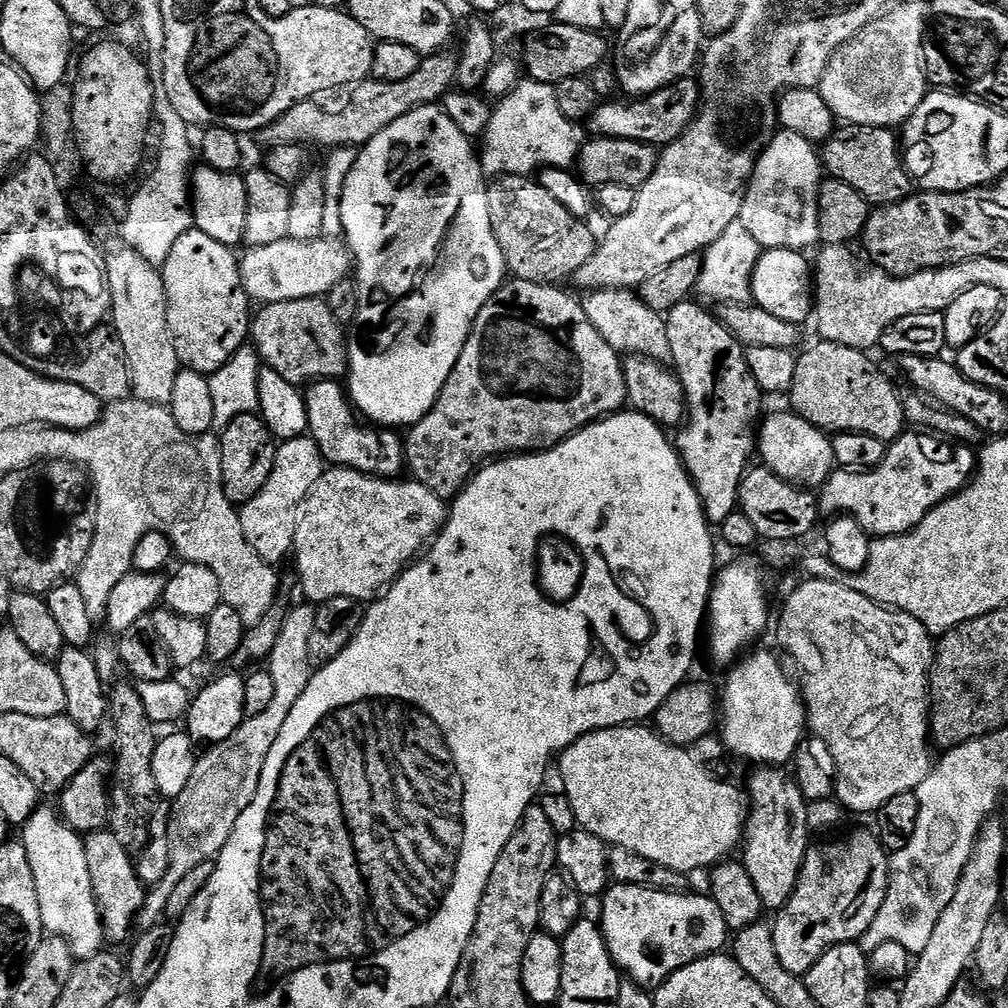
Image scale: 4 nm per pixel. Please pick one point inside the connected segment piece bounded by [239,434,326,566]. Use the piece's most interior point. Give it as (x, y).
(269, 521)

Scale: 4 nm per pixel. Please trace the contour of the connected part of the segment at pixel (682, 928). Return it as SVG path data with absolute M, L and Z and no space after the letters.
M613 883L602 897L598 923L616 967L631 983L655 990L690 962L719 953L729 943L730 930L711 895L659 892L633 884Z

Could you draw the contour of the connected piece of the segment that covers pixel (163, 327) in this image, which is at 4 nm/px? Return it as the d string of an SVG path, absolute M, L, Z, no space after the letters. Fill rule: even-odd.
M121 238L103 245L102 251L112 299L110 324L118 338L122 338L122 346L126 346L126 362L132 371L132 396L151 404L168 406L182 365L168 329L168 307L161 269L142 258L138 250L132 249Z

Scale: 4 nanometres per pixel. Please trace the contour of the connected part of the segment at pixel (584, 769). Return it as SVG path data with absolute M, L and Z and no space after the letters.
M639 723L625 724L623 728L607 728L606 730L598 730L586 734L582 738L578 738L563 752L559 753L558 764L560 760L560 780L564 783L562 787L563 796L568 799L570 806L574 806L574 818L577 825L583 831L594 834L605 845L615 846L617 848L625 848L626 850L634 850L634 854L642 854L642 858L650 858L650 862L658 862L658 866L666 866L675 872L691 874L699 868L705 870L711 869L713 866L721 863L732 851L737 851L738 845L741 843L746 827L746 796L743 791L740 792L732 784L727 784L724 780L715 780L694 757L688 748L679 748L676 744L669 744L668 741L660 737L660 733L651 727L641 726Z

